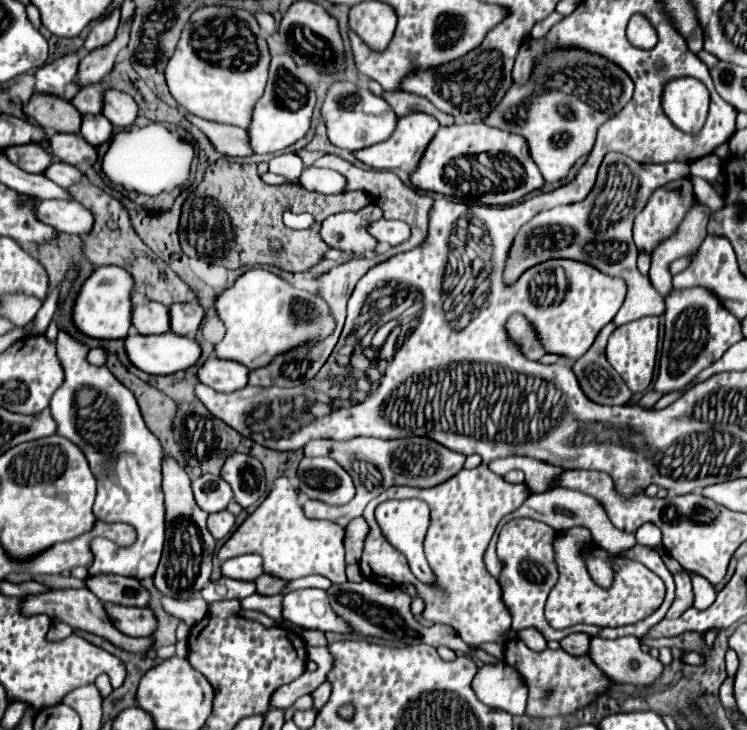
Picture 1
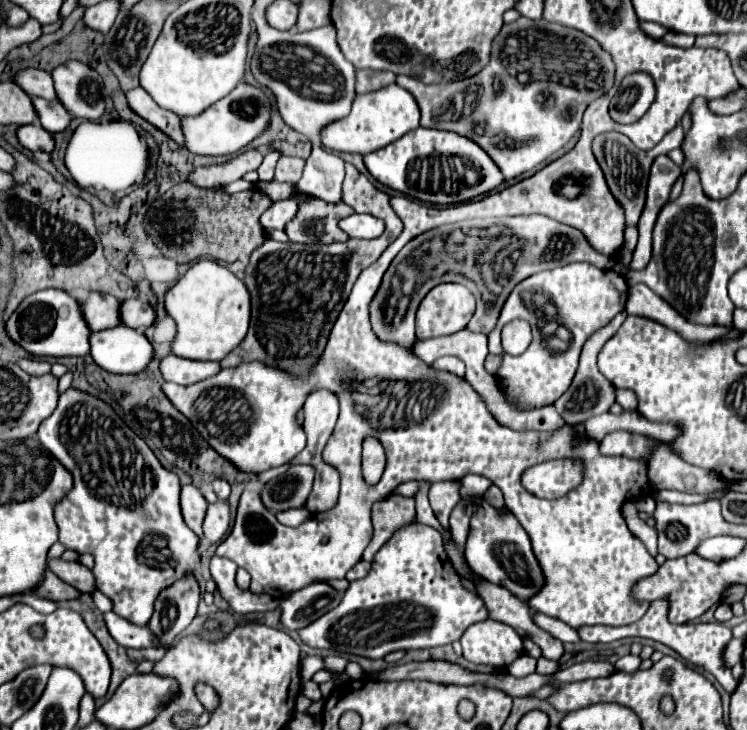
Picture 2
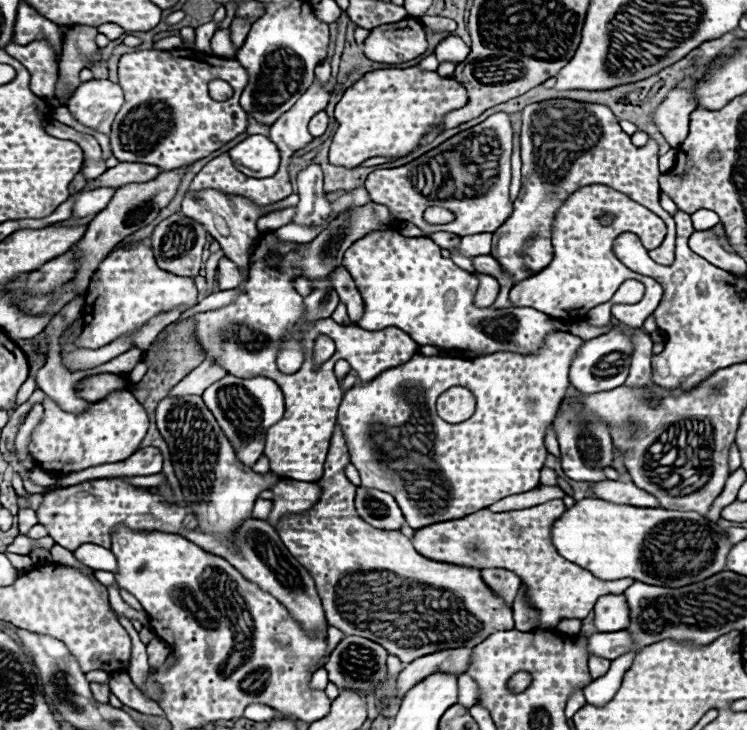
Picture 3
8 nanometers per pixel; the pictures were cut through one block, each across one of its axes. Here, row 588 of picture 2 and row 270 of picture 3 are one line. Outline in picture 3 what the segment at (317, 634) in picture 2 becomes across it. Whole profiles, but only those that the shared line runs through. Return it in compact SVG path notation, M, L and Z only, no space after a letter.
M374 232L354 242L346 252L346 270L354 278L362 300L364 314L356 326L364 330L384 330L388 326L400 328L412 336L420 346L456 348L456 350L480 350L484 354L494 352L518 352L532 354L544 342L548 332L554 332L554 320L532 308L478 308L474 306L474 294L478 290L478 278L474 272L458 268L450 258L440 254L440 246L430 238L408 238L398 232Z

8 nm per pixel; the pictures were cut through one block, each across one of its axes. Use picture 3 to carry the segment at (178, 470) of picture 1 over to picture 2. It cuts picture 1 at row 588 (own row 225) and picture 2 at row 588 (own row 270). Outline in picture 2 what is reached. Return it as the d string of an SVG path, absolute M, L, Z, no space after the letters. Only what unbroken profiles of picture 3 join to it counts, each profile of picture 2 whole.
M194 576L178 580L172 588L166 588L156 600L156 612L148 624L150 632L158 638L160 648L172 648L176 636L184 632L196 616L200 600L200 586Z

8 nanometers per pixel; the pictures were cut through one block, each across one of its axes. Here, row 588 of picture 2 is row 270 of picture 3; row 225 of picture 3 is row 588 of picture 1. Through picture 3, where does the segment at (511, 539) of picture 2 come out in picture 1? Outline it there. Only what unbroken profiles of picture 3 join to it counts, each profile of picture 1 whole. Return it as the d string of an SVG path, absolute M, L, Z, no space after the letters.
M516 518L516 520L508 522L508 524L502 528L500 536L498 536L498 558L502 560L500 586L502 586L504 604L506 604L508 610L512 612L512 628L514 628L516 632L522 630L522 628L536 628L536 630L540 630L540 632L544 634L546 640L558 640L558 642L560 642L562 638L566 638L568 634L579 632L586 632L586 634L590 634L590 636L600 636L600 638L620 638L620 636L628 636L628 634L640 638L640 636L644 636L644 632L648 632L648 628L650 628L652 624L658 624L658 622L664 618L664 614L668 612L668 608L670 608L670 604L672 604L672 600L674 600L674 580L672 580L672 574L666 570L666 566L664 566L660 554L658 554L654 548L636 544L636 546L632 546L632 548L628 548L628 550L622 550L622 552L616 554L616 556L626 558L626 560L640 562L640 564L648 566L654 574L658 574L658 576L664 580L664 584L666 584L666 596L664 596L662 606L660 606L654 614L650 614L648 618L644 618L644 620L640 620L640 622L636 622L636 624L620 626L620 628L598 628L598 626L586 624L578 624L572 626L572 628L566 628L566 630L554 630L554 628L550 628L550 624L548 624L546 618L544 618L544 604L546 604L546 598L548 598L548 594L550 594L550 588L554 588L554 584L558 582L558 566L556 566L556 550L554 550L554 540L556 540L556 536L558 536L558 534L554 532L554 528L550 528L550 526L544 524L544 522L536 522L536 520L532 520L532 518Z

